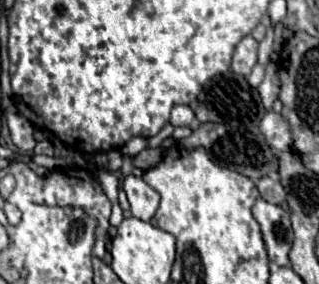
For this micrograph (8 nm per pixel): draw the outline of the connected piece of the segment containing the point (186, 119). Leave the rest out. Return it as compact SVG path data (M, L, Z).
M177 105L171 111L171 125L173 127L189 127L193 123L193 119L195 119L195 115L187 105Z

